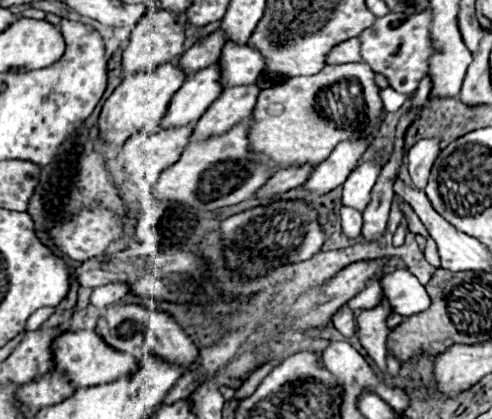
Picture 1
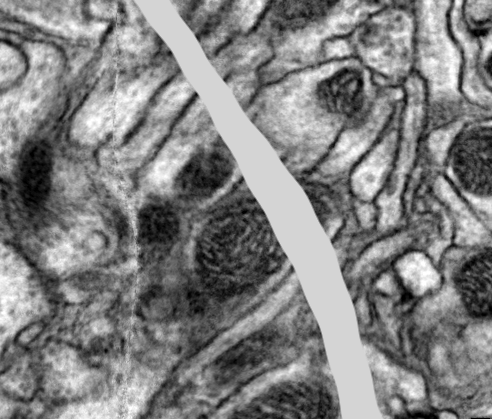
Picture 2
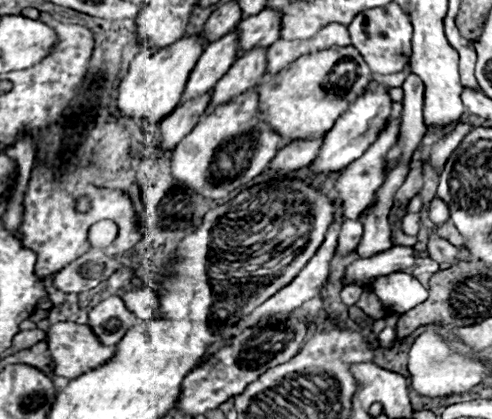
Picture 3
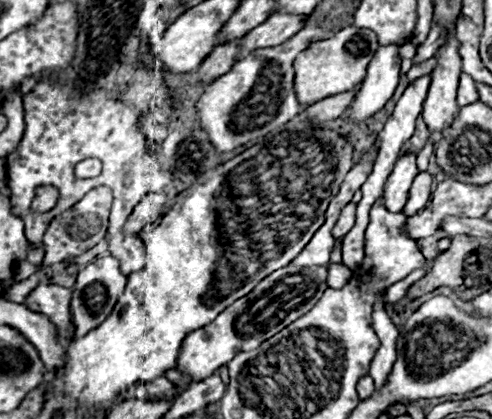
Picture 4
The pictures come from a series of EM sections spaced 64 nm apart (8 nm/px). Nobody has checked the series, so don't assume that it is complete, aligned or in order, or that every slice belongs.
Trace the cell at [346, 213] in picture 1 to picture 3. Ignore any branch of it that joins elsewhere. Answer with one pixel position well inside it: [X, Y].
[349, 237]

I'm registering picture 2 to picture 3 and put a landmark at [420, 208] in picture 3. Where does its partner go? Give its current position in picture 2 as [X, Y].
[431, 187]

